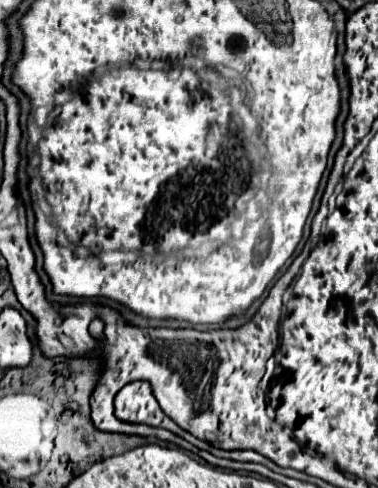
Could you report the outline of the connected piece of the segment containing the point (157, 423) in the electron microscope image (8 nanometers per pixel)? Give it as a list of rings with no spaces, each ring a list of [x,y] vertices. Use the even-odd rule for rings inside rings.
[[[132,382],[132,384],[124,386],[124,388],[116,394],[116,398],[114,398],[114,414],[116,414],[118,420],[122,420],[122,422],[130,422],[130,424],[148,424],[148,426],[154,426],[154,428],[166,428],[166,430],[178,434],[180,438],[188,440],[188,442],[194,444],[196,448],[208,450],[210,454],[214,454],[214,456],[218,456],[218,458],[230,458],[230,460],[240,460],[240,462],[258,462],[258,464],[264,464],[266,468],[270,468],[270,470],[274,470],[274,472],[280,470],[280,466],[276,466],[272,460],[268,460],[266,456],[262,456],[262,454],[258,454],[258,452],[252,452],[252,450],[232,450],[232,452],[220,450],[220,448],[214,448],[214,446],[208,444],[208,442],[202,442],[202,440],[194,438],[190,432],[182,430],[174,420],[170,420],[170,418],[160,410],[160,406],[158,406],[158,402],[156,402],[156,398],[154,398],[154,394],[152,394],[148,382]]]

